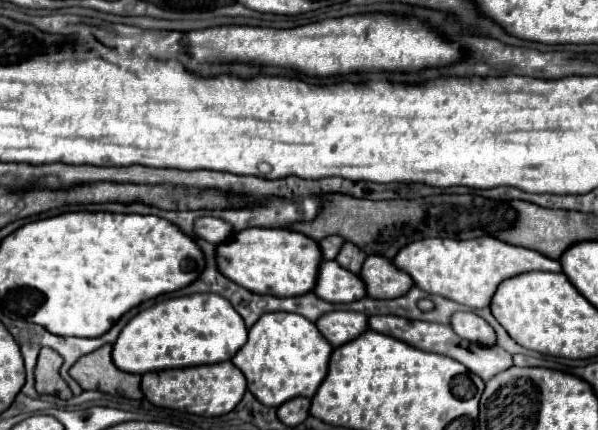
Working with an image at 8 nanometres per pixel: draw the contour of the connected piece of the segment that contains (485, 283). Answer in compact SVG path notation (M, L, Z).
M429 237L403 247L393 259L397 267L407 271L417 287L427 293L441 295L445 299L453 299L471 309L489 307L497 287L501 281L529 273L529 271L553 271L561 273L561 263L549 259L533 249L509 245L497 237L479 237L479 239L441 239Z

